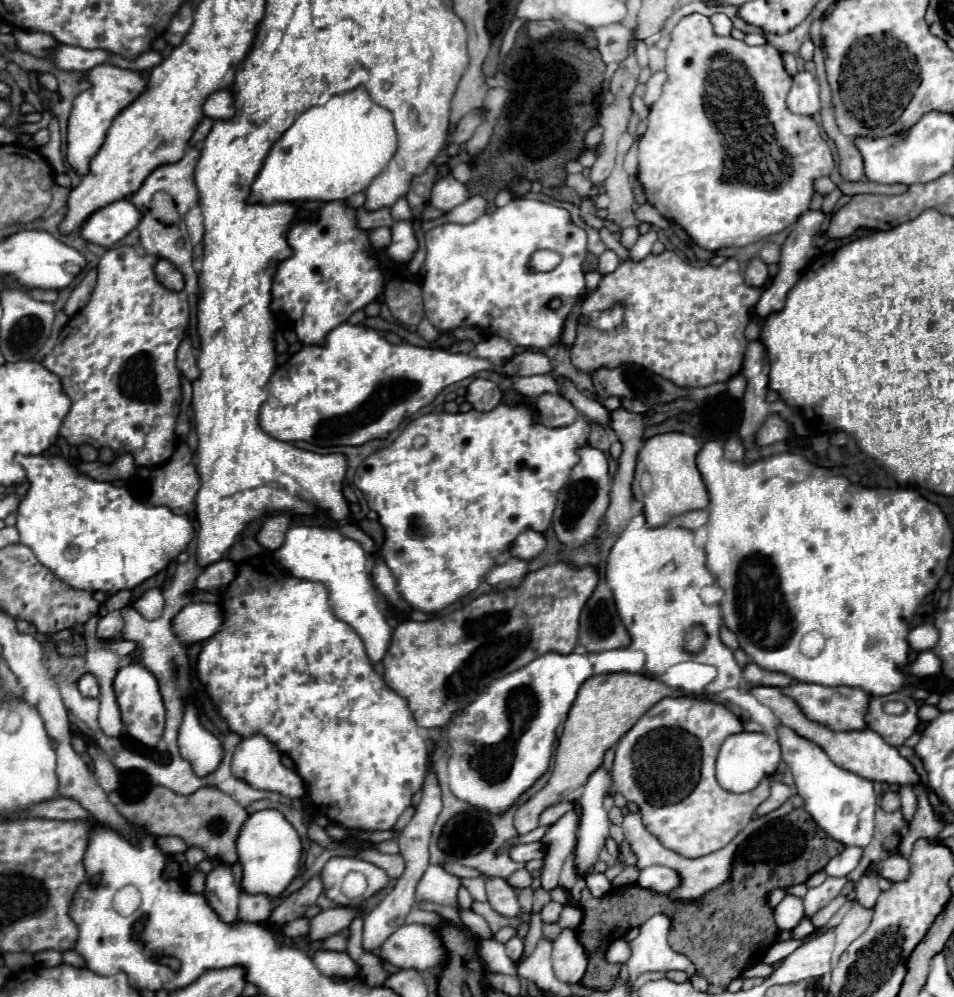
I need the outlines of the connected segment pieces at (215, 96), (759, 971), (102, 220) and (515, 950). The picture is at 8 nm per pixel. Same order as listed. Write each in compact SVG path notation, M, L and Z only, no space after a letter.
M228 89L212 93L204 103L204 115L210 119L232 119L234 103Z
M756 963L752 967L748 967L740 977L742 979L748 979L748 977L768 977L772 973L772 965L766 965L766 963Z
M120 199L94 211L82 223L80 237L102 247L112 247L138 225L140 217L140 211L128 199Z
M512 937L508 943L506 943L506 955L514 961L518 961L522 957L522 951L524 951L524 943L520 937Z

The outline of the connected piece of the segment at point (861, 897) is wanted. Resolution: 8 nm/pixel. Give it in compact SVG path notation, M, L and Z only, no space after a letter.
M864 873L858 883L856 883L856 901L862 903L864 907L874 907L878 895L880 895L880 887L878 887L878 879L880 873Z

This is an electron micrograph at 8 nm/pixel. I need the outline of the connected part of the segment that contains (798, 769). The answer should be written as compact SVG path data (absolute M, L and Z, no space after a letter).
M786 729L786 733L780 733L780 747L782 761L790 769L798 795L804 799L804 807L816 819L816 825L844 845L866 847L874 833L874 813L878 807L872 781L838 767L816 743L800 737L796 731L788 733Z

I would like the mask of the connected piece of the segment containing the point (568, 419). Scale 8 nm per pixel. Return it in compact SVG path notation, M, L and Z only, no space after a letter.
M558 393L540 395L536 399L536 409L538 409L540 421L548 427L564 427L564 425L574 423L578 417L578 411L572 407L572 403Z

